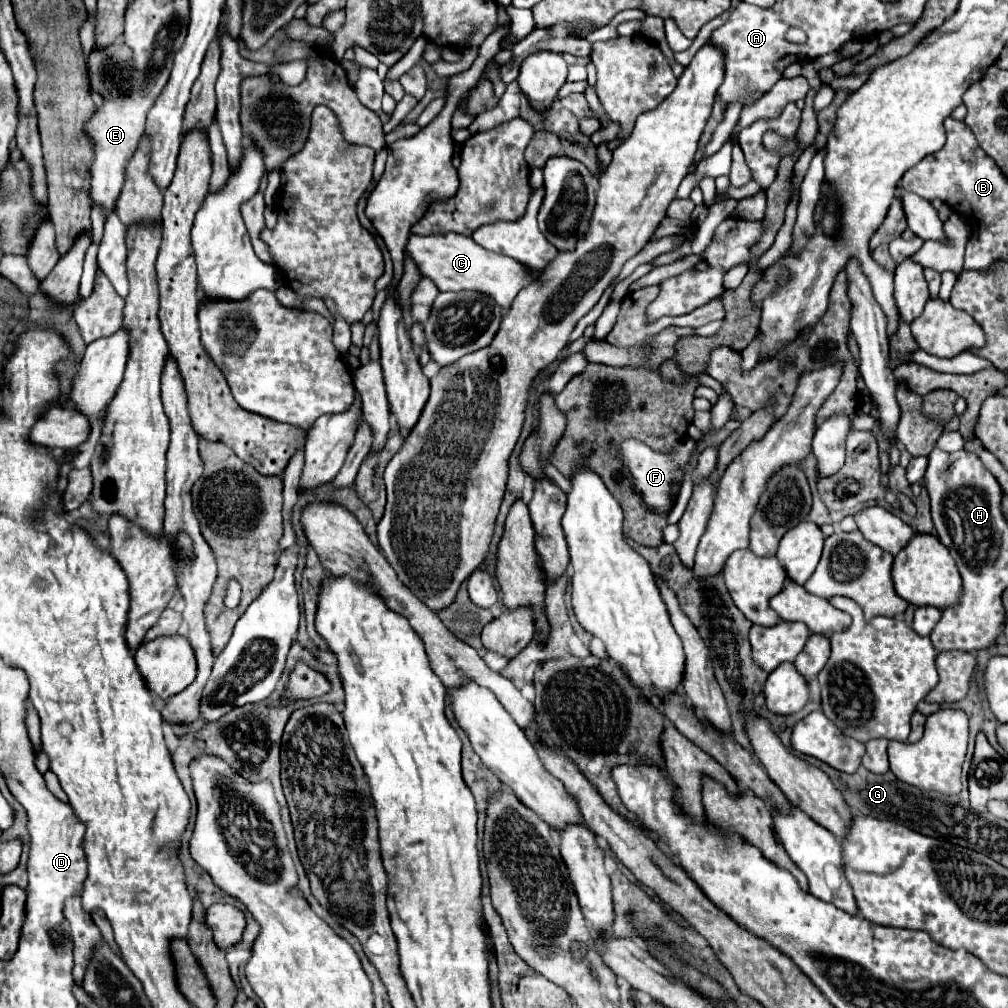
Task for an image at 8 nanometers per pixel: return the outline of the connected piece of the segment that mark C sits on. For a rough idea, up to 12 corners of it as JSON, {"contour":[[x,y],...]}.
{"contour":[[410,234],[404,254],[440,292],[476,290],[504,314],[540,274],[470,236]]}

